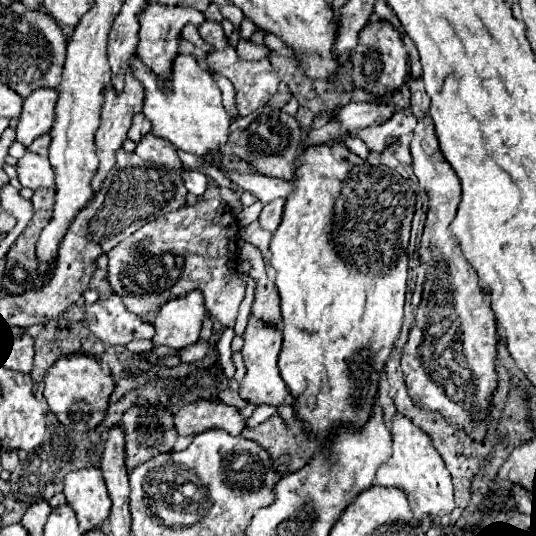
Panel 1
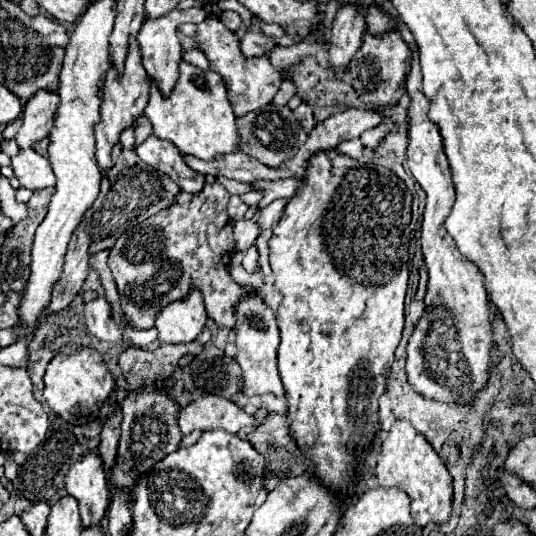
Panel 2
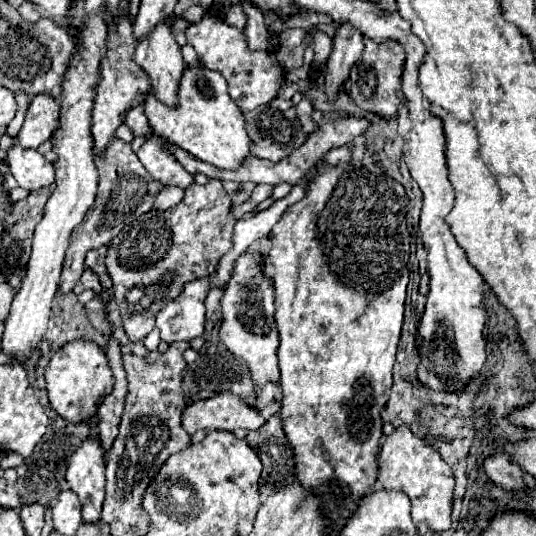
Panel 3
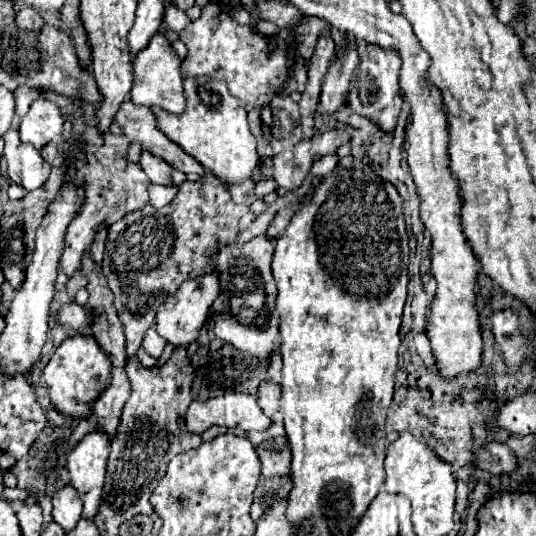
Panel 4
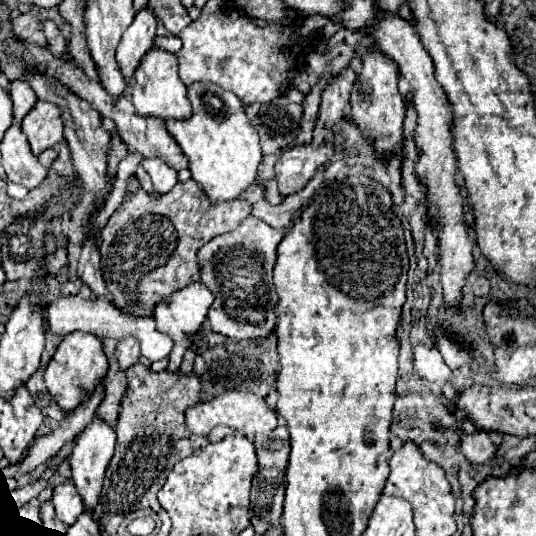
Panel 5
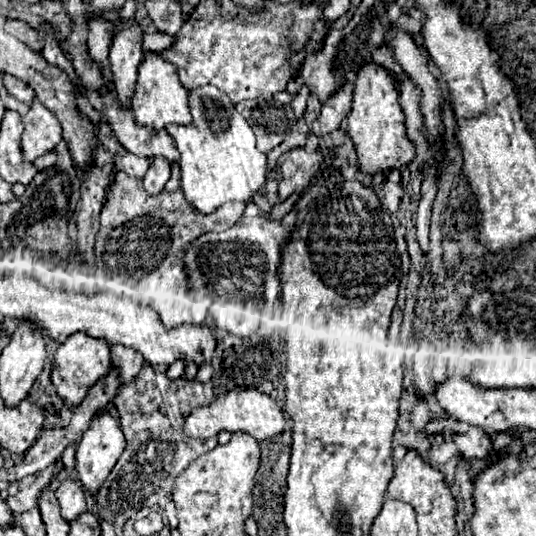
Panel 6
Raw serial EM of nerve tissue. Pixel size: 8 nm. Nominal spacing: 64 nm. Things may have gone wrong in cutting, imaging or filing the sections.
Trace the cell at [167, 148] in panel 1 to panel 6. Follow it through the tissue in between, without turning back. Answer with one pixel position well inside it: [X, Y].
[158, 174]

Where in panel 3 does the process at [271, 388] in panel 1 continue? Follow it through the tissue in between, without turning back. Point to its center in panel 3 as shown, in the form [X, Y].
[249, 329]

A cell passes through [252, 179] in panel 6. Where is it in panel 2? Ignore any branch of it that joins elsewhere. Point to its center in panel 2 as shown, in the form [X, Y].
[197, 118]

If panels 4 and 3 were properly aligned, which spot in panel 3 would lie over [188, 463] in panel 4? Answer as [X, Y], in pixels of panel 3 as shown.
[188, 463]

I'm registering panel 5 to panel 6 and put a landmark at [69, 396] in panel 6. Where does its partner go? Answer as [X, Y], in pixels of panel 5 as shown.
[64, 395]

